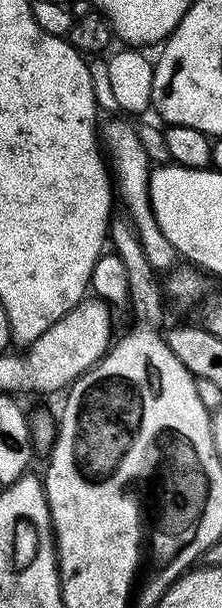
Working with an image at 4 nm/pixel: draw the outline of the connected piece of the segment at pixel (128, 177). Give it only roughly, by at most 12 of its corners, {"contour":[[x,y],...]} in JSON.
{"contour":[[131,124],[101,128],[126,215],[153,268],[166,274],[177,253],[150,202],[153,161]]}

